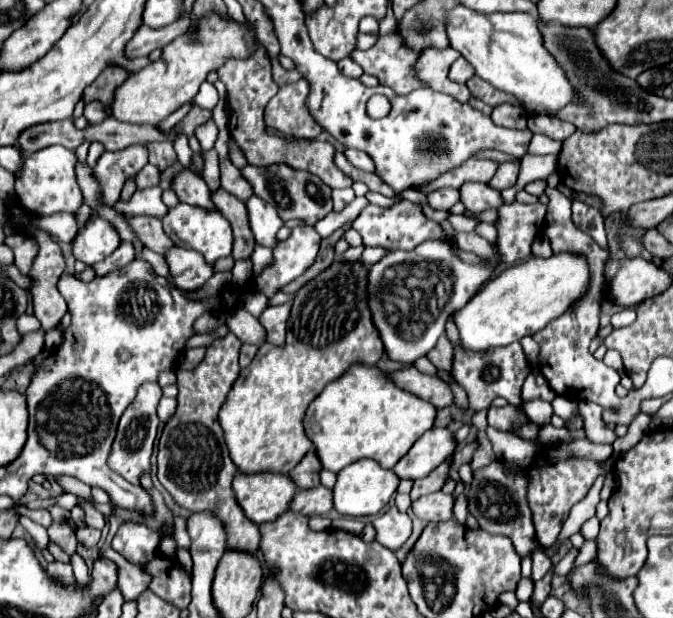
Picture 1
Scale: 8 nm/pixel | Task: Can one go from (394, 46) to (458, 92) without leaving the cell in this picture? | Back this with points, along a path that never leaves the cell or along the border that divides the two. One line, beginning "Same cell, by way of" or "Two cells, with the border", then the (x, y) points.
Two cells, with the border (421, 51), (421, 56), (415, 65), (415, 69), (420, 80), (425, 82), (427, 87)

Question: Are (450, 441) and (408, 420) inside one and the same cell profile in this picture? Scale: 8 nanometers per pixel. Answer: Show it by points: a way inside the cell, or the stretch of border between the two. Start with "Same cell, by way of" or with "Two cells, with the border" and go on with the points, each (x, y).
Two cells, with the border (393, 468), (408, 453), (408, 450), (412, 449), (412, 446), (420, 439), (420, 436), (423, 436), (428, 430), (435, 427)

